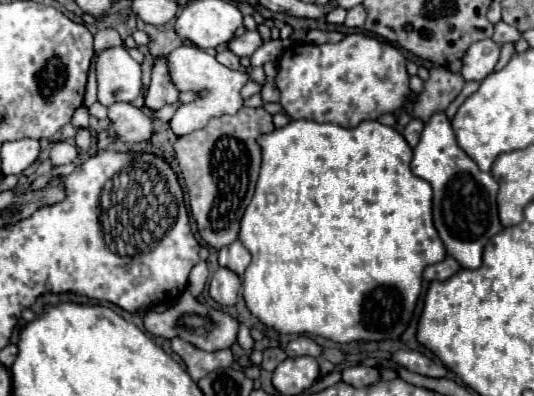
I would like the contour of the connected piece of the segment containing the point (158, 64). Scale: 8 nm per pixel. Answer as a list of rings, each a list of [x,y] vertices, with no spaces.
[[[158,58],[154,62],[152,68],[152,76],[150,76],[150,86],[148,92],[144,96],[146,100],[146,108],[150,108],[152,112],[164,108],[166,104],[172,104],[178,100],[178,90],[174,88],[170,76],[168,76],[168,66],[166,66],[166,58]]]

